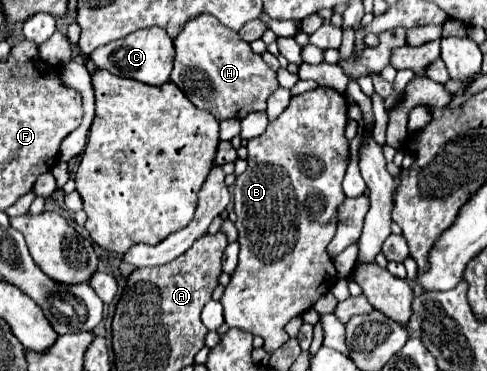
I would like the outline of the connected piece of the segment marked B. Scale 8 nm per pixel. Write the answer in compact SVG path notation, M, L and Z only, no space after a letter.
M316 86L314 90L308 90L304 94L292 96L288 108L268 124L266 132L258 138L248 140L248 168L236 176L236 184L234 184L234 208L236 208L236 228L238 228L238 242L240 242L240 256L238 256L238 268L232 274L230 284L226 286L226 292L222 296L222 306L224 306L224 320L230 328L240 328L246 330L254 336L262 336L264 338L264 350L268 354L274 354L284 342L288 342L288 334L284 332L284 326L298 314L306 312L322 294L326 294L332 284L338 280L336 268L332 264L332 258L326 254L326 246L330 244L334 232L336 232L336 208L342 204L344 200L344 192L342 192L342 178L348 166L348 140L344 138L344 126L346 126L346 100L342 98L340 92L328 88L328 86Z

